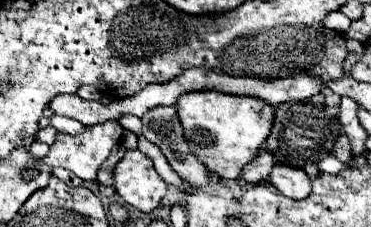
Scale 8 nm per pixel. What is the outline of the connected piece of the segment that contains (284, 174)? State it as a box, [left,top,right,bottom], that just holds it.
[271,165,311,199]

